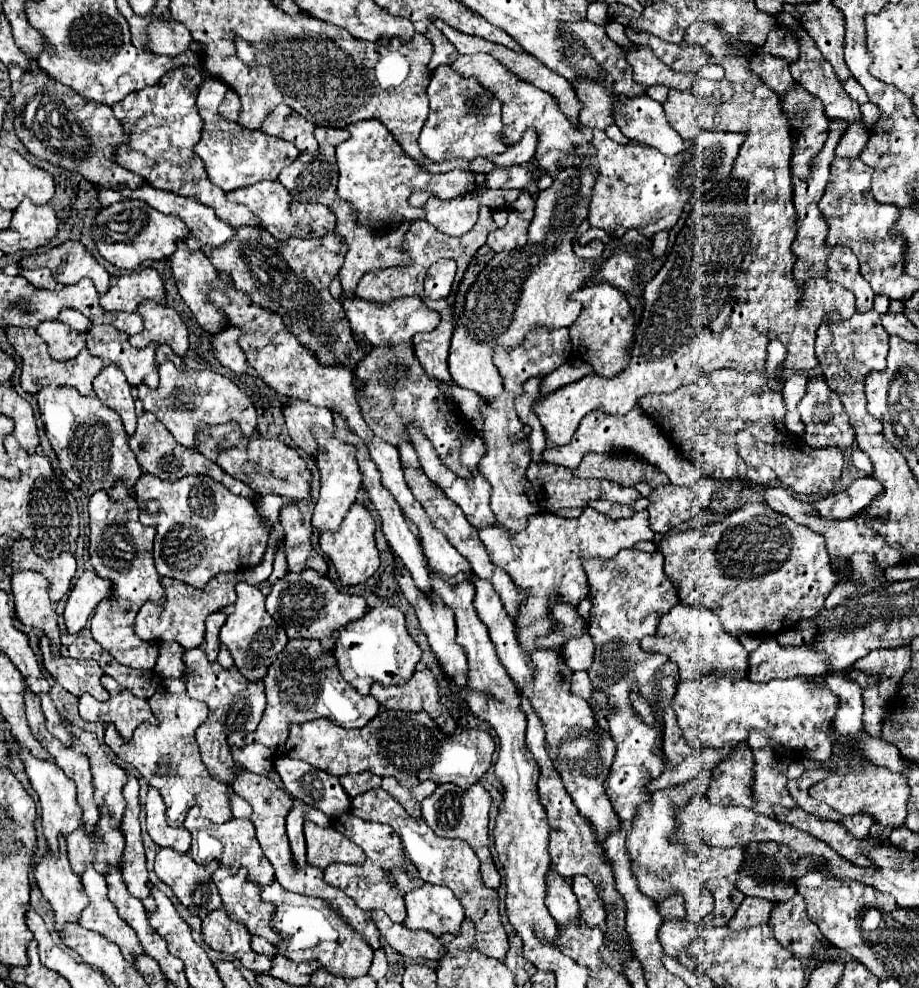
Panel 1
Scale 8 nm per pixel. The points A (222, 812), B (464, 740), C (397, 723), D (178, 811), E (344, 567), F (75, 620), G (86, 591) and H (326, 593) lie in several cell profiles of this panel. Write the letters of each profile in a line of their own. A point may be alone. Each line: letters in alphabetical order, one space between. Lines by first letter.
A D
B C
E
F G
H

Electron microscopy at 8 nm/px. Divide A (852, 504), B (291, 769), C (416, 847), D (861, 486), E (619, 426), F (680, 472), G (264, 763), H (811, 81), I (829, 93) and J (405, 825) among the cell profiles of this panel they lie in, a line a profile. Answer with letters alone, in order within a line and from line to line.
A D
B
C J
E F
G
H I

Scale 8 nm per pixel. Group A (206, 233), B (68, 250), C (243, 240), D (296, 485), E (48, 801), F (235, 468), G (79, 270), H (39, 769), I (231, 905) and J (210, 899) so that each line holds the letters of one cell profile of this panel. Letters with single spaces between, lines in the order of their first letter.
A
B G
C
D F
E H
I
J

